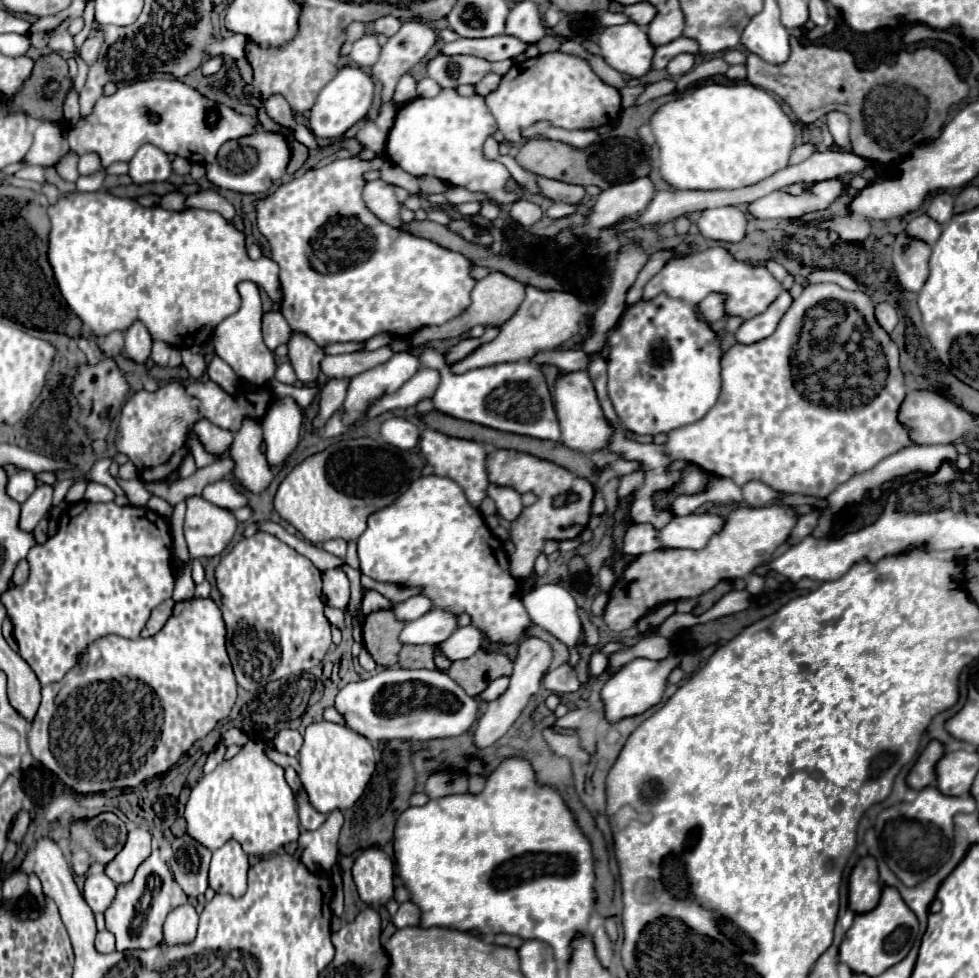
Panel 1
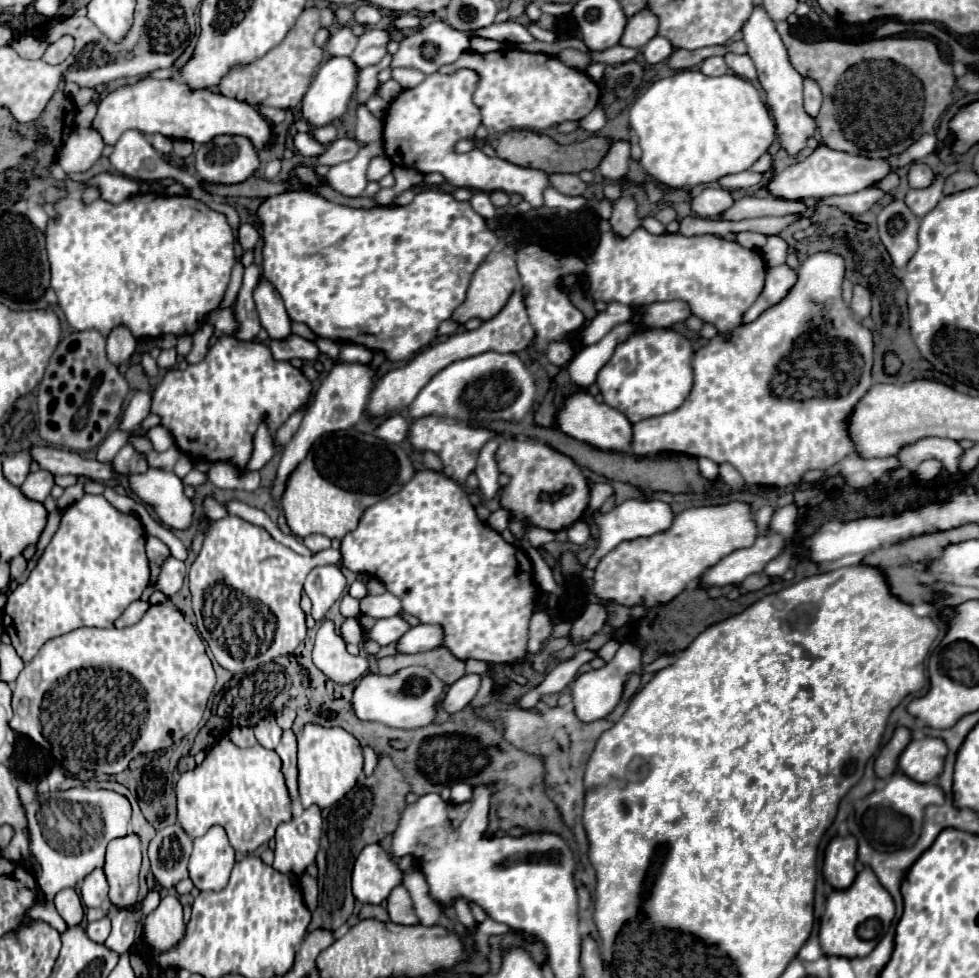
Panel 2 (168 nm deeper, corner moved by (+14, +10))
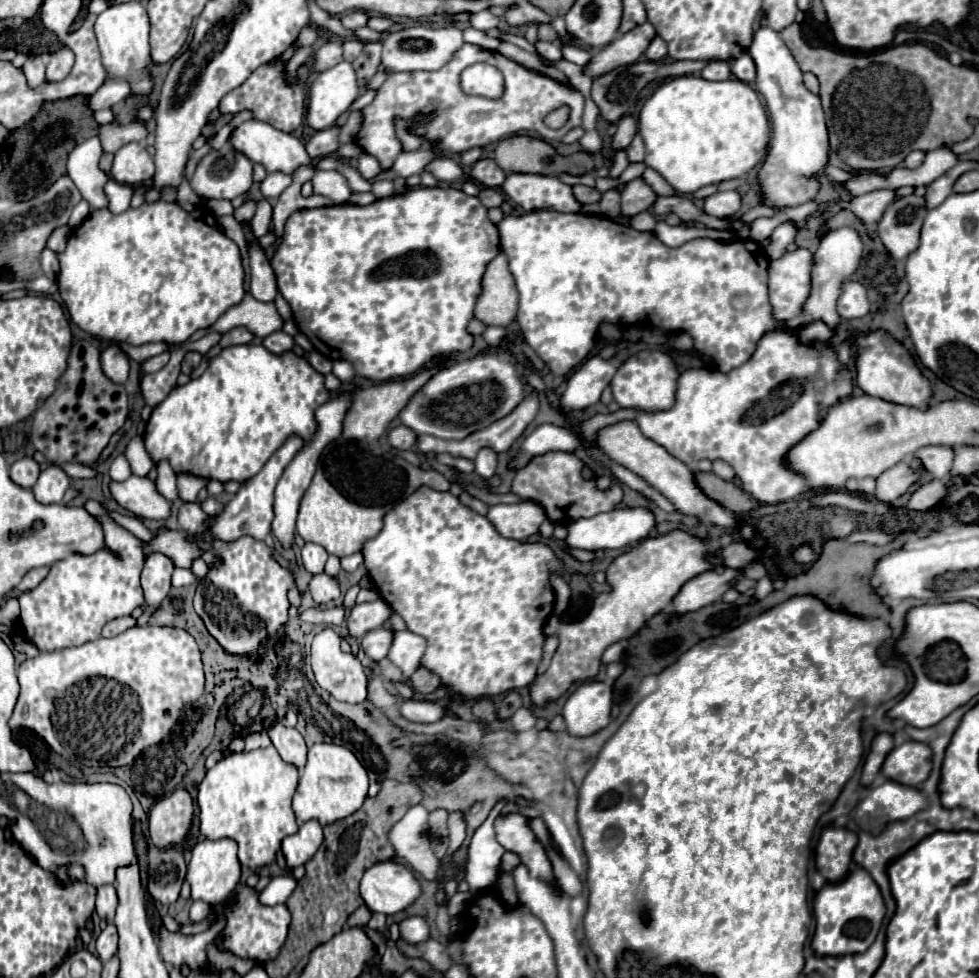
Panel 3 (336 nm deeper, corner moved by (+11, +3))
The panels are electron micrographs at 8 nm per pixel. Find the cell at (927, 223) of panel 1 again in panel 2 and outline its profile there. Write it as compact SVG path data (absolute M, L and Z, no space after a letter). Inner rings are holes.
M936 178L936 182L930 188L908 190L908 194L904 198L906 206L918 218L926 216L926 212L930 212L930 208L934 208L934 204L938 204L938 200L942 200L942 178Z

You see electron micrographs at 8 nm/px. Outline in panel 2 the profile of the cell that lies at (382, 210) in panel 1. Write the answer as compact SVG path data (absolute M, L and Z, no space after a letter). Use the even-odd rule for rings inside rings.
M380 140L364 144L354 160L348 160L330 168L330 172L326 174L328 184L344 196L362 196L368 186L368 178L366 178L368 164L372 158L382 154L384 154L384 148Z

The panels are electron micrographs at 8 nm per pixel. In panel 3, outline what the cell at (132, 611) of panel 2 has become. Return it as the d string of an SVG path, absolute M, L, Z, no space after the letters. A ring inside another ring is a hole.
M127 615L127 617L113 619L113 621L109 621L109 623L103 627L101 637L115 637L115 635L123 633L125 629L129 629L129 627L133 627L133 625L135 625L135 619L131 619L129 615Z

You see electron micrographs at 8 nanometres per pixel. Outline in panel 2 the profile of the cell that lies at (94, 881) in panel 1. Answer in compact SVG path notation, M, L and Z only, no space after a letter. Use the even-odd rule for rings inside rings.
M96 868L90 872L90 876L86 876L86 880L82 880L80 896L88 908L102 906L102 902L108 898L108 882L102 868Z

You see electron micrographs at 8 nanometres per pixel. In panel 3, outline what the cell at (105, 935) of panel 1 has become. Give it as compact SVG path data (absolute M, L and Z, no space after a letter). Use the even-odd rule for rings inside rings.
M109 923L97 937L97 953L101 961L109 961L117 955L117 927L113 923Z

